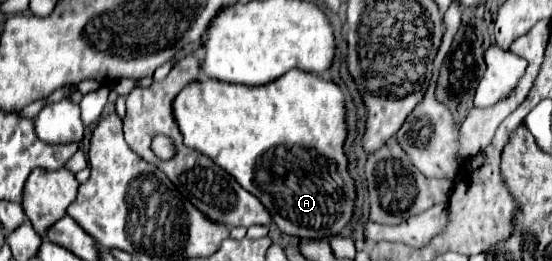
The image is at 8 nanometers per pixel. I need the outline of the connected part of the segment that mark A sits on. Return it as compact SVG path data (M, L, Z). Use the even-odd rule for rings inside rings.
M292 69L280 79L270 81L270 85L260 87L194 81L176 97L174 117L184 135L184 143L206 153L244 189L254 193L282 233L304 239L328 239L330 235L342 233L352 221L356 181L348 173L348 157L344 153L344 141L348 137L346 97L332 81L300 69Z

